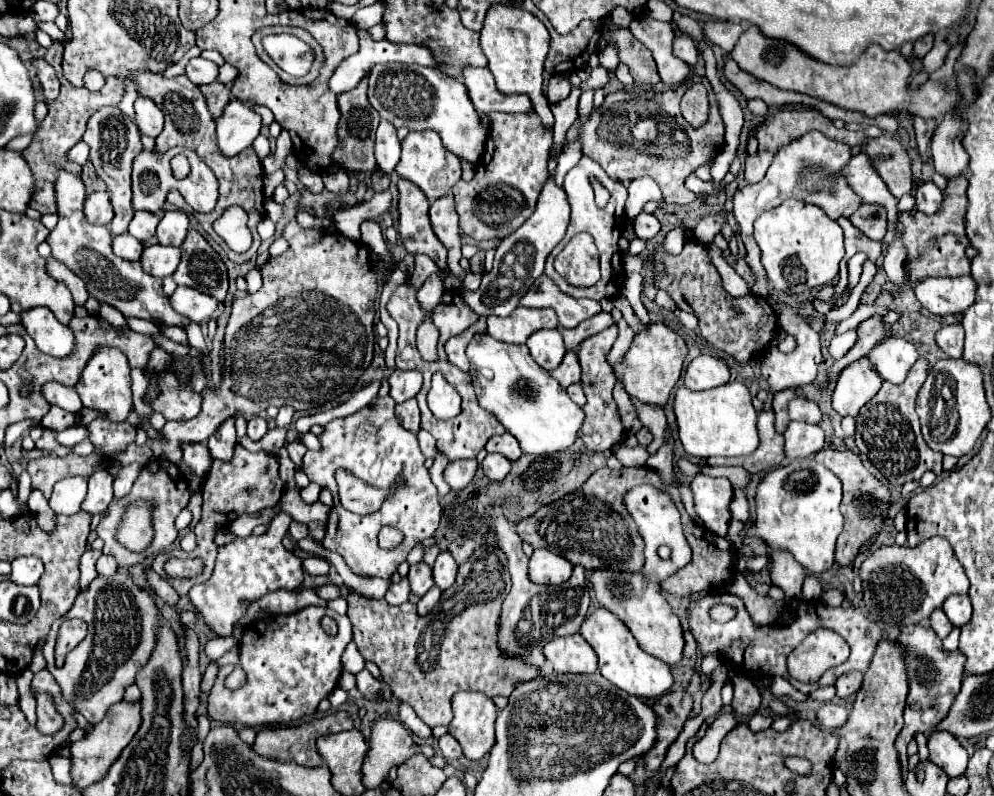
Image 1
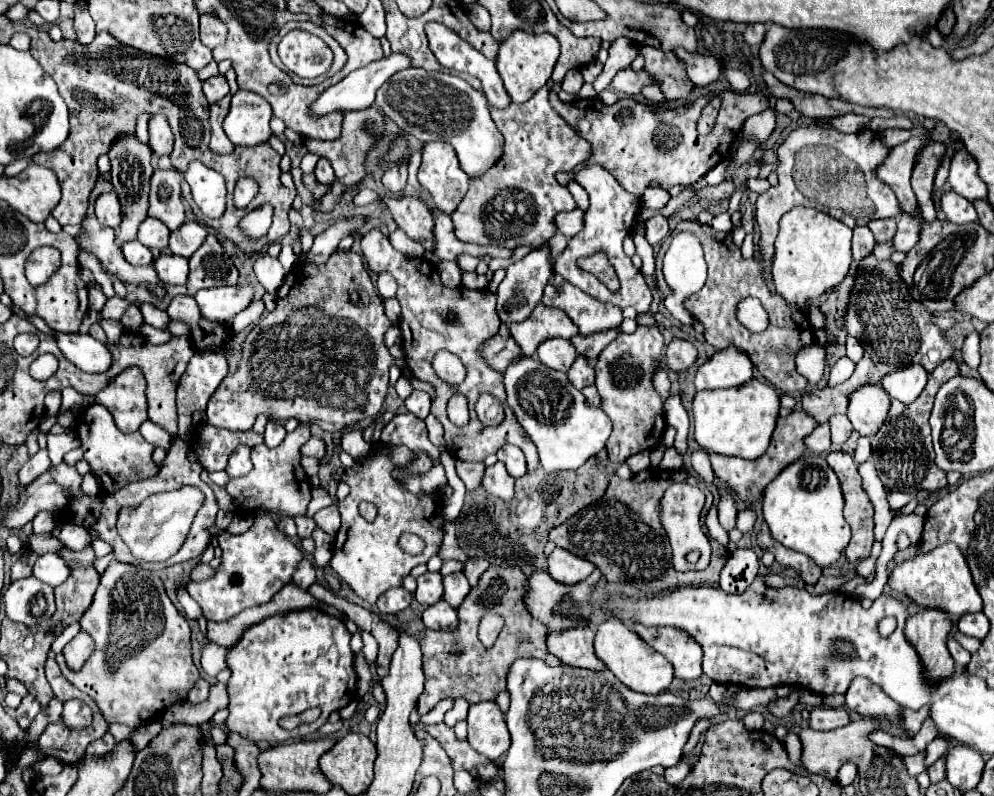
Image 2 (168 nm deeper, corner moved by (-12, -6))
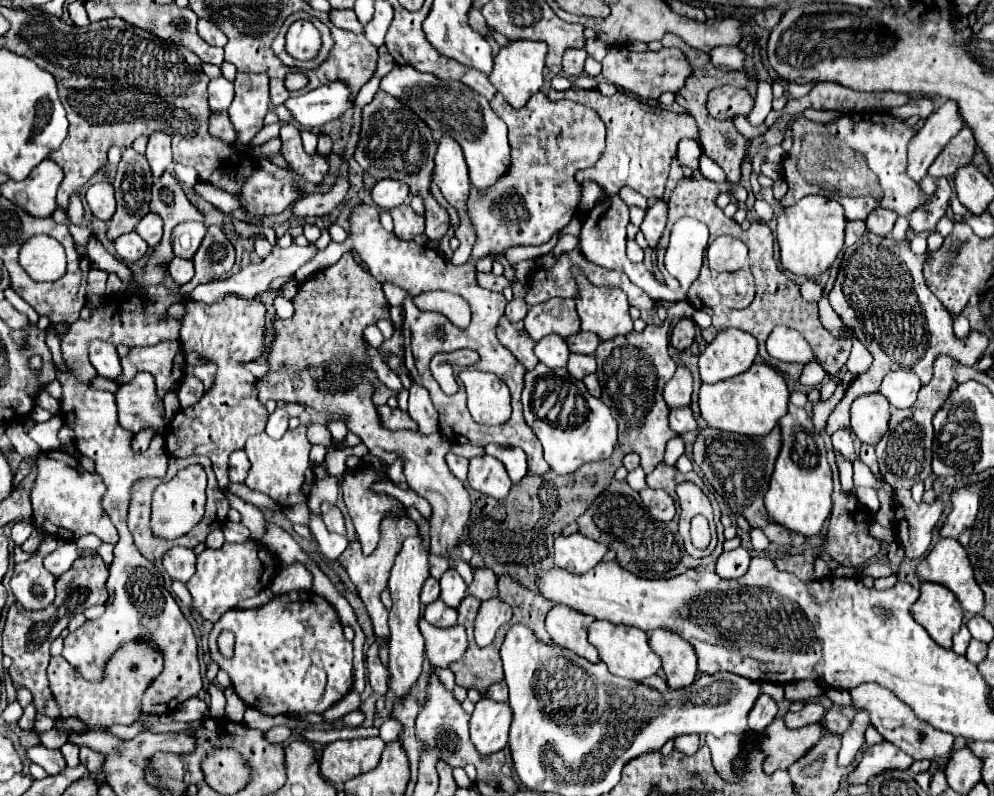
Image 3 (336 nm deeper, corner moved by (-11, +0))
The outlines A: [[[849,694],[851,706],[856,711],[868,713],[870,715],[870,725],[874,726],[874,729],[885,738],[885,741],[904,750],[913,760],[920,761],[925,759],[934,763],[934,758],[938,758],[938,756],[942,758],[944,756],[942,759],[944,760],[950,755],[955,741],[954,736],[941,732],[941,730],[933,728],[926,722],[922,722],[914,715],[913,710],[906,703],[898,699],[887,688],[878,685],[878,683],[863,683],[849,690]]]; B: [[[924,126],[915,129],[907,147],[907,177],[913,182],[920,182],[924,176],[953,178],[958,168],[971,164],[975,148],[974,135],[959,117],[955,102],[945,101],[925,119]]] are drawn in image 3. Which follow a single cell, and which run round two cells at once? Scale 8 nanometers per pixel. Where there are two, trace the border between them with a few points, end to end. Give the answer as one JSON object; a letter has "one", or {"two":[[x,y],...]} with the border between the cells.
{"A":"one","B":{"two":[[964,125],[933,159],[927,167],[927,174]]}}

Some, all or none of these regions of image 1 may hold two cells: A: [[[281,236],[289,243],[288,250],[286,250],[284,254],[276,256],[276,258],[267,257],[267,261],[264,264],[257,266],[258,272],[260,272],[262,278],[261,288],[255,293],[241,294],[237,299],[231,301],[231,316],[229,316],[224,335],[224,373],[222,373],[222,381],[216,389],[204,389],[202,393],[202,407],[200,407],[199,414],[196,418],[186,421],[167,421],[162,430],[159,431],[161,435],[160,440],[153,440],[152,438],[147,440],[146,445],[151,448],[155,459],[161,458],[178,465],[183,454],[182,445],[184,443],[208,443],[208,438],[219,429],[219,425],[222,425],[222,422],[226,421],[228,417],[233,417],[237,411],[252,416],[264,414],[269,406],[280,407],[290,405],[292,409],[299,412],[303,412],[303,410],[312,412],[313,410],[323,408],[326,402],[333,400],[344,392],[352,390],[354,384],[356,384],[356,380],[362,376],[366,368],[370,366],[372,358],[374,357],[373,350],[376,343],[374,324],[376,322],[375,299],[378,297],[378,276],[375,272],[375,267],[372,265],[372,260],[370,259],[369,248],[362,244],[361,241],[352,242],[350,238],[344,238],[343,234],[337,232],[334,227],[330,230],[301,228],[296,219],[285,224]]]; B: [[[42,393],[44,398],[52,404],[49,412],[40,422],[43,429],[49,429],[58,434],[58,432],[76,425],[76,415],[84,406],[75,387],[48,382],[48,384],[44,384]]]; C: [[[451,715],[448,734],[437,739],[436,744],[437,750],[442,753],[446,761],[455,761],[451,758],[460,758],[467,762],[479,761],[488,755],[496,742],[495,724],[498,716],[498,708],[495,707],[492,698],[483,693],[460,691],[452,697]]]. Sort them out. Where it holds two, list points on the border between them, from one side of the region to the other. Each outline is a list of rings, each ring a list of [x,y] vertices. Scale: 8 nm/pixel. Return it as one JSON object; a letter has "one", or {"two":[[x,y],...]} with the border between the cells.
{"A":"one","B":{"two":[[52,405],[58,405],[76,414]]},"C":{"two":[[448,734],[459,744],[463,758]]}}

